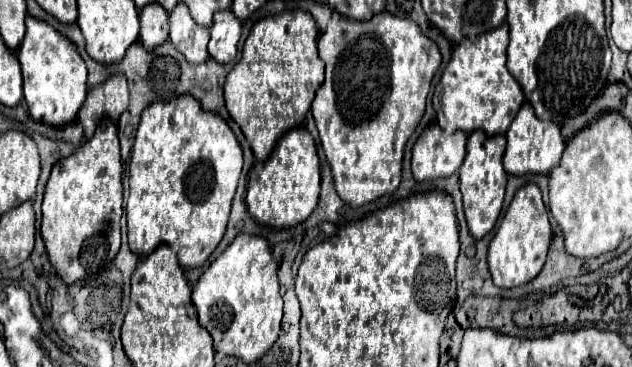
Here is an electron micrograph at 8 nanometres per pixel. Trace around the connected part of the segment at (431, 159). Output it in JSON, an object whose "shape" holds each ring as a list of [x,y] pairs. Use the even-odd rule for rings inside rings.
{"shape":[[[430,124],[412,148],[412,174],[420,180],[444,178],[458,172],[466,154],[466,132],[452,132],[450,136],[438,124]]]}

